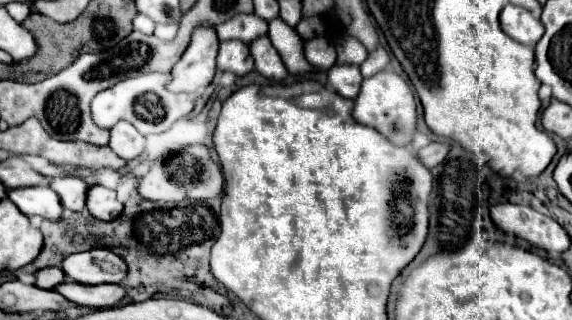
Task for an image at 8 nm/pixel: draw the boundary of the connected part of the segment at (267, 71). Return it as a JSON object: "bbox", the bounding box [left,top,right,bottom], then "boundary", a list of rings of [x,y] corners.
{"bbox":[251,35,287,81],"boundary":[[[267,35],[257,37],[251,43],[251,55],[255,57],[255,69],[265,75],[267,79],[275,79],[275,81],[283,81],[287,75],[287,69],[277,53],[277,49],[273,47],[271,39]]]}

